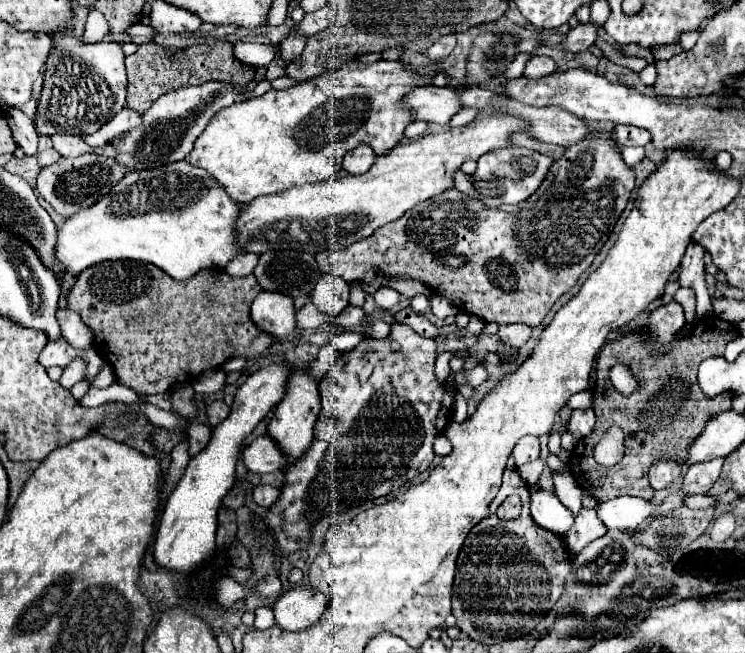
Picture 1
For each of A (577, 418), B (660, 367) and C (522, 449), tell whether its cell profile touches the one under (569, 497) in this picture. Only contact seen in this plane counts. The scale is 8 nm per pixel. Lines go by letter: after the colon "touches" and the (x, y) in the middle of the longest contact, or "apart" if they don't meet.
A: apart
B: touches (576, 478)
C: apart

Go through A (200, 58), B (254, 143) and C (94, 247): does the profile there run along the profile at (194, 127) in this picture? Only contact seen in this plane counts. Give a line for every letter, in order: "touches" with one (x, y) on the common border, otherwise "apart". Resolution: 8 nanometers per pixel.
A: touches (197, 84)
B: touches (207, 124)
C: touches (155, 167)

